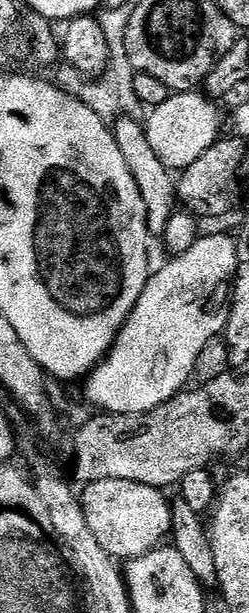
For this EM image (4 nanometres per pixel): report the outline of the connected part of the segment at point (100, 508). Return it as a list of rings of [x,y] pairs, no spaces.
[[[125,479],[92,481],[82,490],[81,500],[89,531],[109,556],[126,563],[160,548],[172,536],[171,501],[162,489],[145,487],[145,483],[129,483]]]

